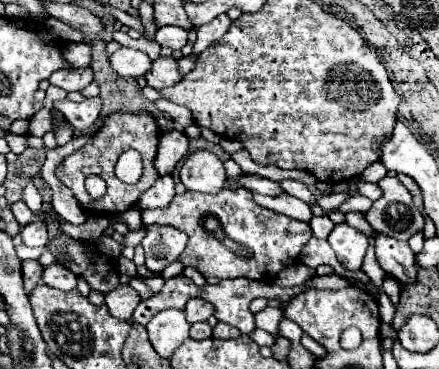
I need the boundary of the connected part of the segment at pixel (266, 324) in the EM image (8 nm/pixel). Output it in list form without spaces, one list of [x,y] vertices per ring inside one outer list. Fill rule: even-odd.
[[[265,307],[261,313],[255,315],[255,323],[259,329],[269,331],[271,335],[279,333],[279,321],[283,317],[283,311],[277,307]]]

